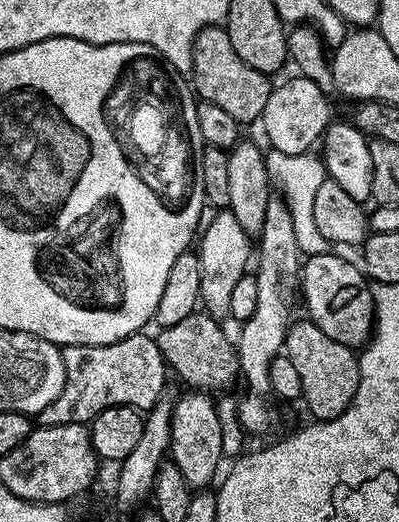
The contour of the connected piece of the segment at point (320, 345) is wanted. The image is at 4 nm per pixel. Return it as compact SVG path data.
M300 319L300 323L299 320L292 322L287 328L285 354L293 361L297 373L301 373L302 402L307 403L316 420L326 421L337 417L353 401L359 388L359 355L352 348L341 345L341 341L325 337L310 319Z

